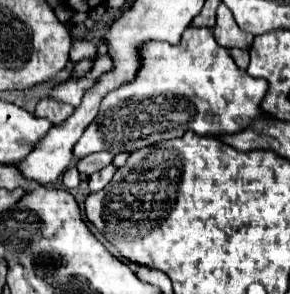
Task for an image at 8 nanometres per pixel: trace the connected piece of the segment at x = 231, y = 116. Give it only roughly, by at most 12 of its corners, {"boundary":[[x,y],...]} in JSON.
{"boundary":[[210,29],[146,41],[138,77],[102,99],[76,159],[240,133],[268,83]]}

